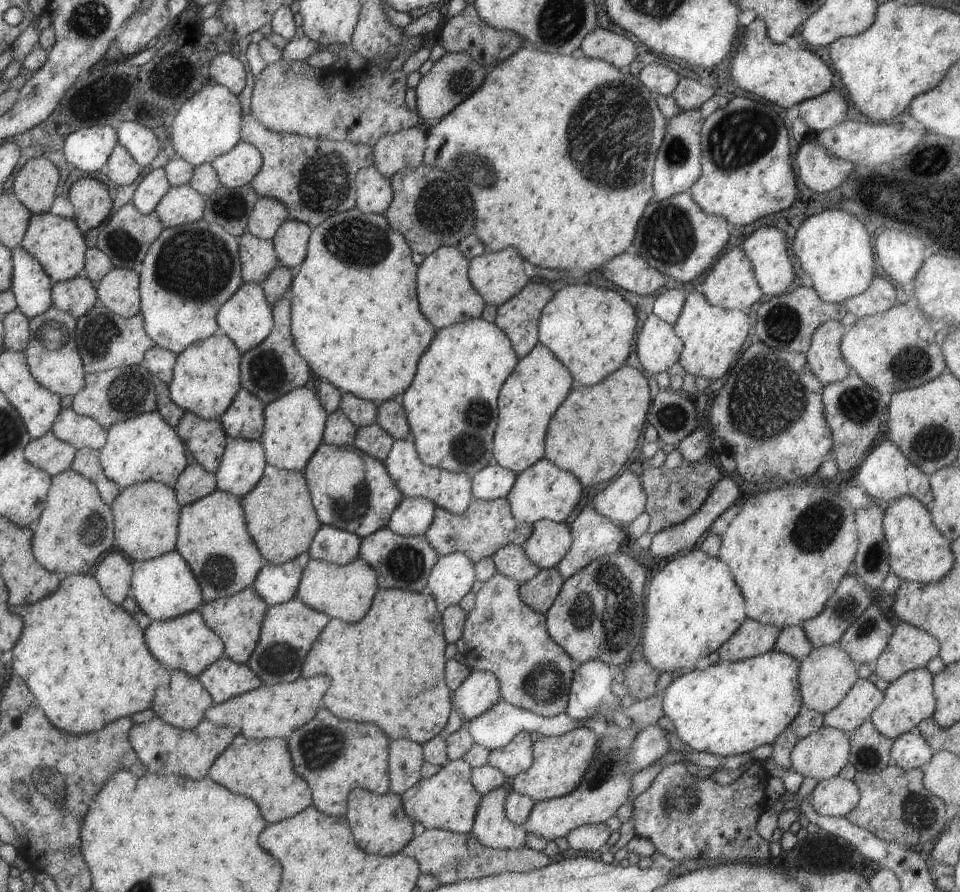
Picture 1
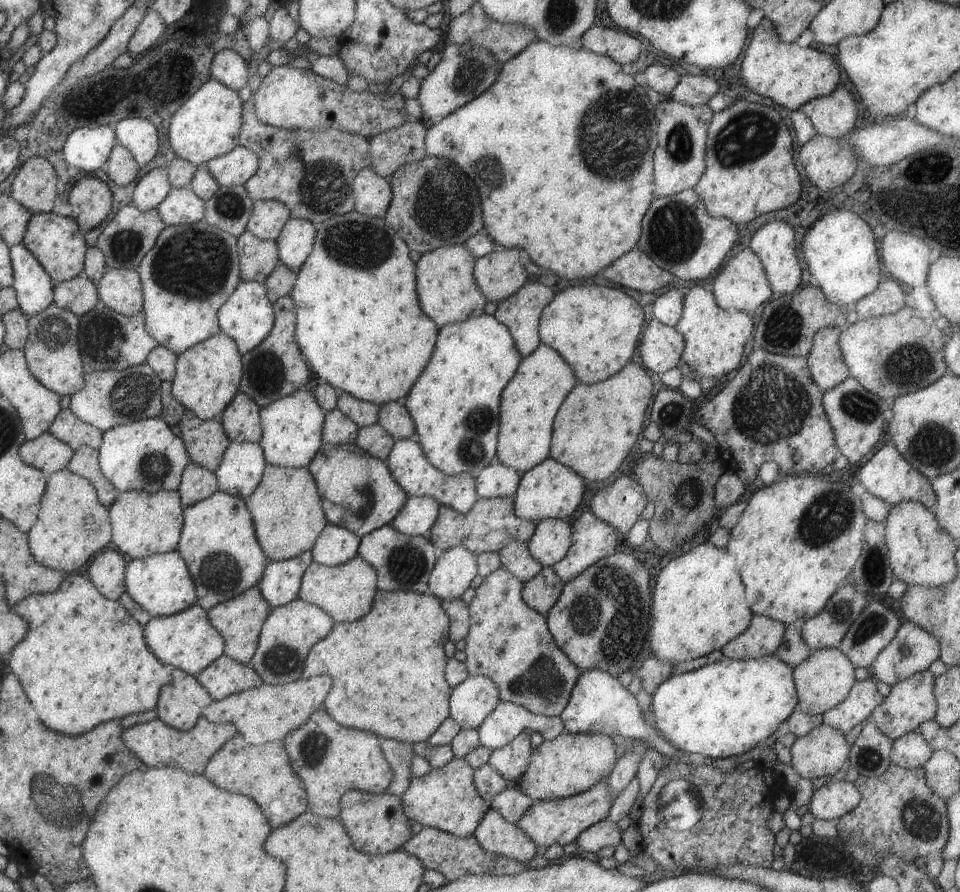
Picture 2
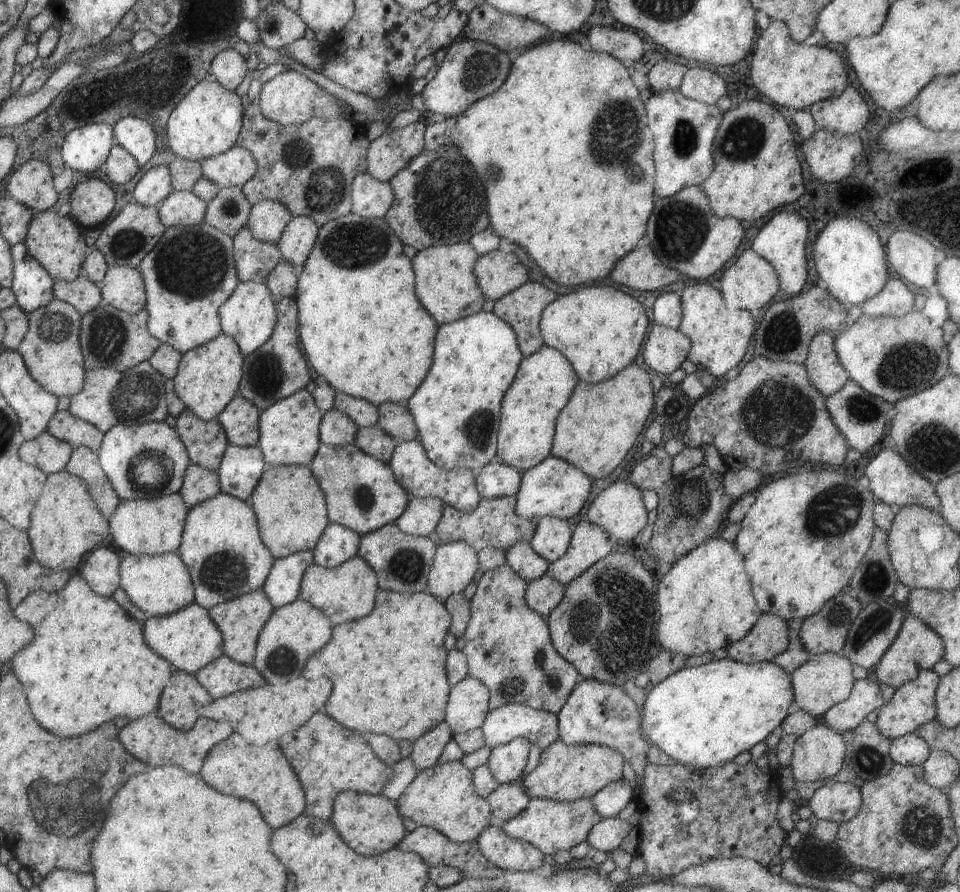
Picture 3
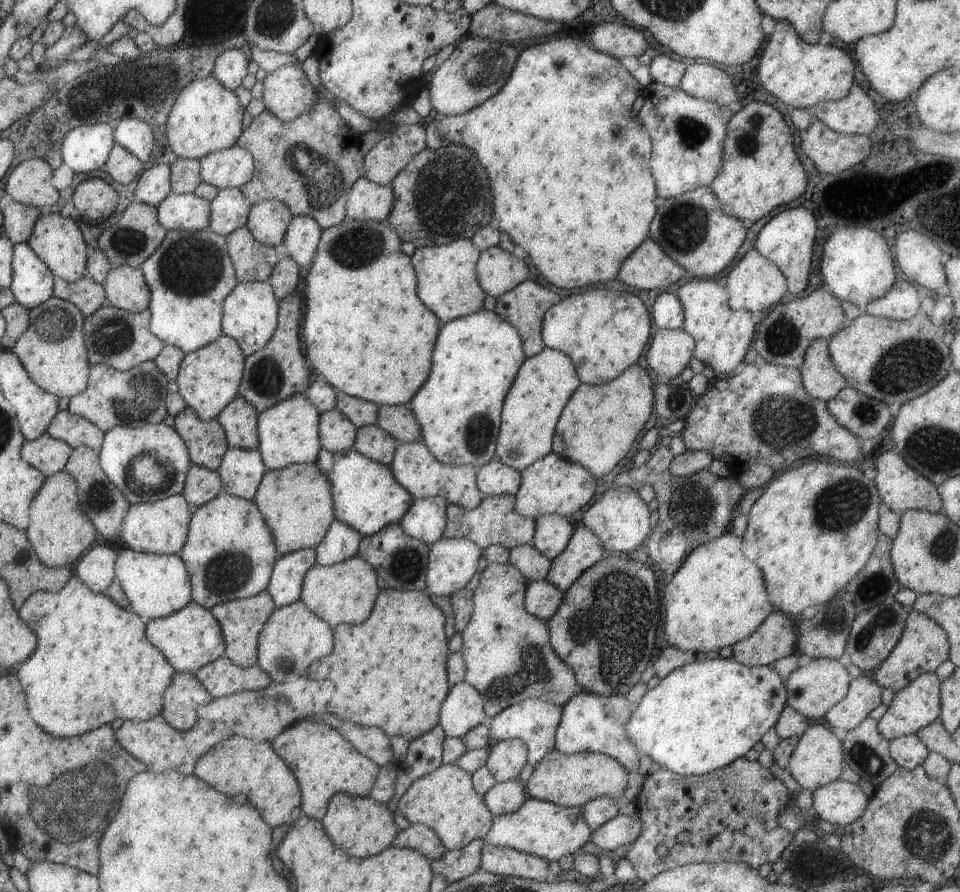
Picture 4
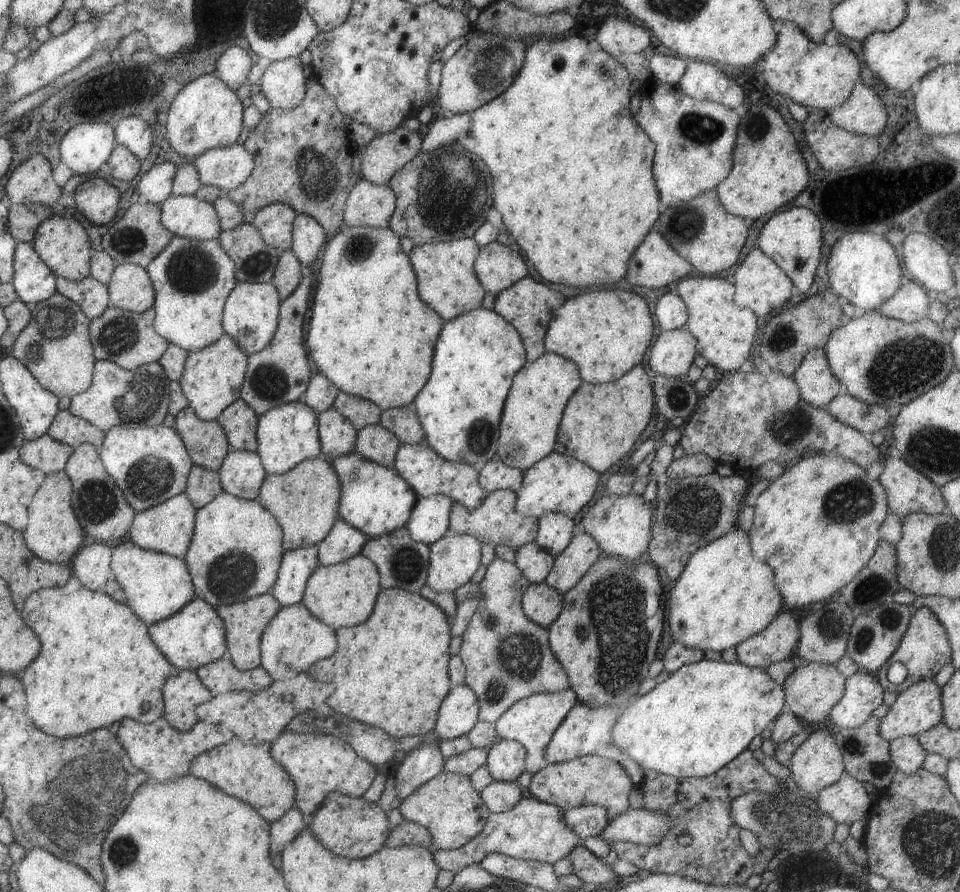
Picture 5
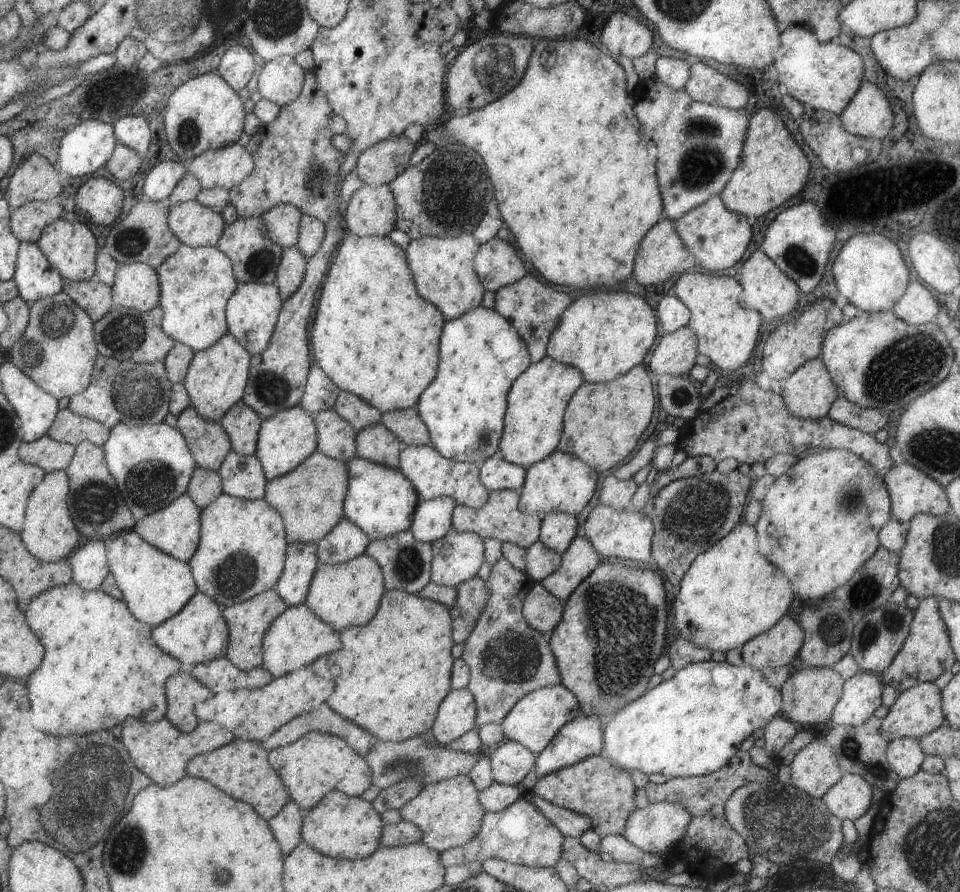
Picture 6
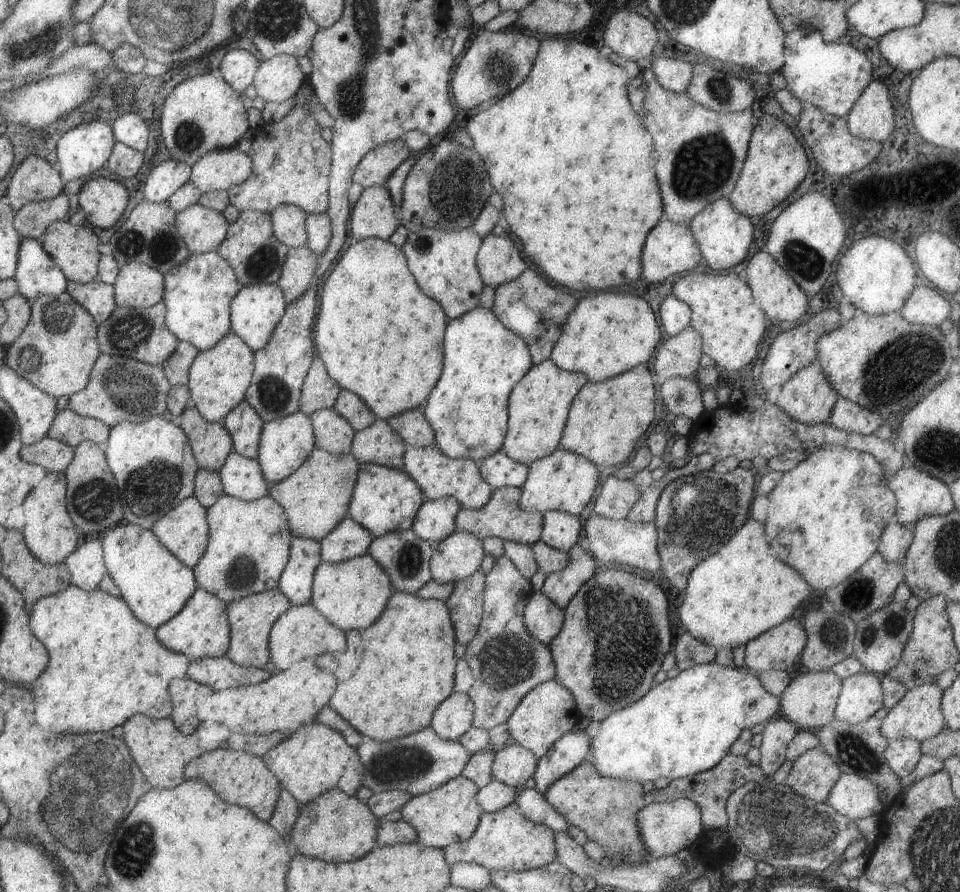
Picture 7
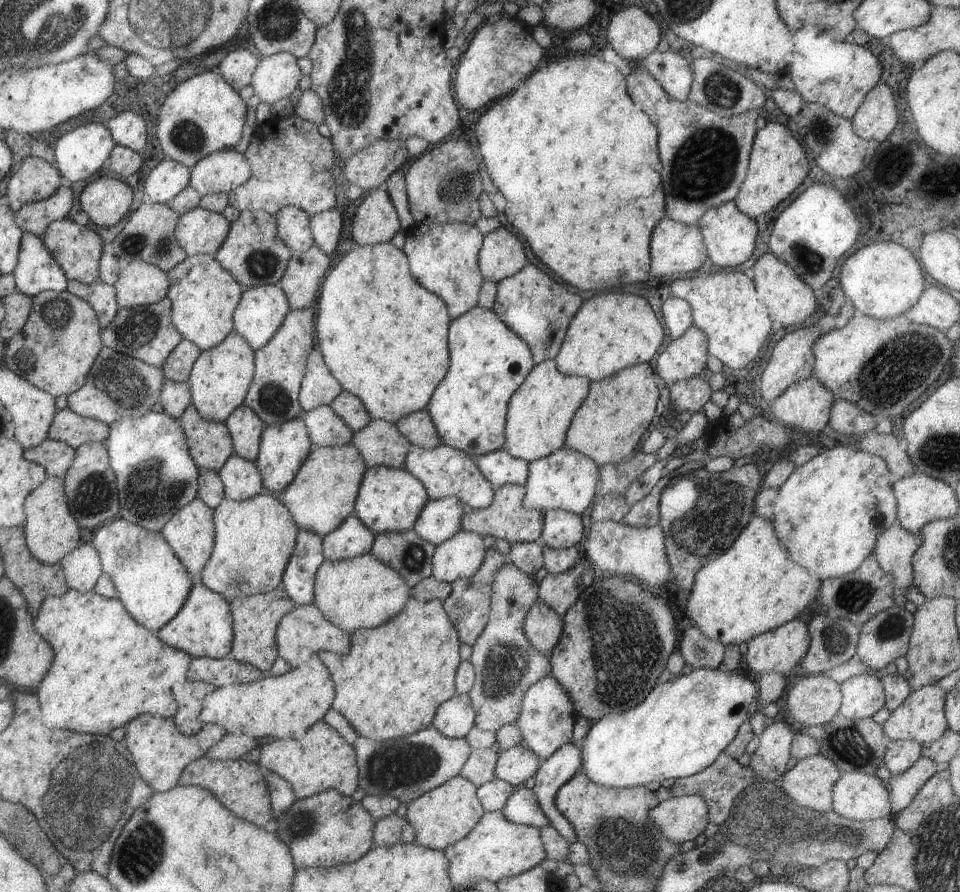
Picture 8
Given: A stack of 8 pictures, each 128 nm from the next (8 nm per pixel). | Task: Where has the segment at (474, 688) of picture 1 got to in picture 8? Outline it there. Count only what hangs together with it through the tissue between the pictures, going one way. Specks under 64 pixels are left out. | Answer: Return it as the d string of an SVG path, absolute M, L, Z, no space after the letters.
M467 693L455 694L436 708L432 725L450 739L460 739L474 725L474 710Z

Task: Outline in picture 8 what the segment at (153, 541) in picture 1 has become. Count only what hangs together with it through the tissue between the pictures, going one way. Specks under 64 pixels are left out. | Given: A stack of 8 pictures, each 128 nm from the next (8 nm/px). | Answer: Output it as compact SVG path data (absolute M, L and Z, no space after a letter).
M199 497L190 500L185 506L175 511L169 520L163 525L159 531L171 550L177 555L181 564L187 569L187 572L197 579L200 570L209 558L213 548L214 541L214 524L212 519L212 508L203 504Z

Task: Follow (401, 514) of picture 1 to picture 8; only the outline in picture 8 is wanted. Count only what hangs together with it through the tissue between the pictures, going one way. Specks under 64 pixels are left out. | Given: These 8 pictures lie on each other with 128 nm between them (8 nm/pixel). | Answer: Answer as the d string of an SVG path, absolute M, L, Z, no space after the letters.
M454 496L429 499L421 509L413 530L435 546L460 529L460 518L465 509L465 504Z

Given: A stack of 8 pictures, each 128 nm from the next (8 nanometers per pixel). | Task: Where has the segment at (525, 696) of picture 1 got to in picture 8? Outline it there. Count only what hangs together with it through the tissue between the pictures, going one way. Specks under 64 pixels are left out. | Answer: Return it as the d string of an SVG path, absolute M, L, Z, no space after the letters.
M505 562L492 576L490 609L483 630L472 644L469 662L474 670L474 683L466 692L474 710L474 725L484 731L495 732L500 726L516 721L522 705L524 692L536 680L550 674L549 657L535 650L523 632L523 619L538 598L538 585L532 577L523 574L513 563Z

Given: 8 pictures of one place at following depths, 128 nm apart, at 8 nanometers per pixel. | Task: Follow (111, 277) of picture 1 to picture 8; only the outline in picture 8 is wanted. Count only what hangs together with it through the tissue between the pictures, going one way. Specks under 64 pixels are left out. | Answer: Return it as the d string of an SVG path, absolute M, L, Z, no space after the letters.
M143 261L128 262L115 282L119 308L146 307L166 297L166 272Z

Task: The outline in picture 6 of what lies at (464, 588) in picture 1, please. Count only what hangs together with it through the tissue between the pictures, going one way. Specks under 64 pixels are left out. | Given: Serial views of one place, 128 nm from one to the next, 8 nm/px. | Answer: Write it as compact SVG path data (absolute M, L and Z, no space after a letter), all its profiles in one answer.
M449 532L430 543L430 581L444 587L456 587L475 577L483 560L481 537L472 532Z

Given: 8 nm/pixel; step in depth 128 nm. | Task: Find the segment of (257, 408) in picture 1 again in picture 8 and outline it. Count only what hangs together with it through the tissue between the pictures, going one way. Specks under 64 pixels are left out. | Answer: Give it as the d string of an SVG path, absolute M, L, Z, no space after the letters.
M247 405L236 406L224 420L232 438L233 453L254 462L265 425Z

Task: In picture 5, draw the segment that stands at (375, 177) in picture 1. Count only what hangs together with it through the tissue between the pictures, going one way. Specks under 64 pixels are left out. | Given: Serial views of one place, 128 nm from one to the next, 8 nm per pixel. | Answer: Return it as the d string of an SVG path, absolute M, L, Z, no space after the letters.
M363 178L352 185L344 202L344 222L349 226L365 225L385 228L394 211L391 187L376 185Z

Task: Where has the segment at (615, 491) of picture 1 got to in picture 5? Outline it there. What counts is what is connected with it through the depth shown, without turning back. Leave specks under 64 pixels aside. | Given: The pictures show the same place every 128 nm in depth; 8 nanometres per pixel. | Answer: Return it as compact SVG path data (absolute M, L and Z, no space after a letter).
M633 492L626 495L605 493L592 506L587 507L581 518L584 531L599 545L602 555L621 556L635 563L648 549L652 521L653 511L648 502Z

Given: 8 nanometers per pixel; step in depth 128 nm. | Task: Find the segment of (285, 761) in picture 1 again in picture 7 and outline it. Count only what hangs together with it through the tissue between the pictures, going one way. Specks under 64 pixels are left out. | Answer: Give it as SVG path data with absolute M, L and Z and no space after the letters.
M229 747L203 752L193 757L184 766L184 778L203 780L225 803L242 806L266 823L273 814L280 791L278 780L271 774L262 757Z

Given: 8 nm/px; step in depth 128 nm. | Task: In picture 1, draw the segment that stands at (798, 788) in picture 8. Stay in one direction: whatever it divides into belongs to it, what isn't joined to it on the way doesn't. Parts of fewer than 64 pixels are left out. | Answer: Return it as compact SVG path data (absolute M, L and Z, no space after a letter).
M820 727L798 739L790 753L792 770L804 778L821 781L839 774L847 764L850 743L841 730Z

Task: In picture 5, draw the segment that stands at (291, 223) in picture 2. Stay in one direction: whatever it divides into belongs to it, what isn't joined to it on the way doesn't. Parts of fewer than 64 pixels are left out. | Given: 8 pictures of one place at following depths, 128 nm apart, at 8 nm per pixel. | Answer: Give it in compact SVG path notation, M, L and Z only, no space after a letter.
M295 215L290 250L293 251L301 266L307 267L315 258L319 257L327 236L321 225L312 216Z

